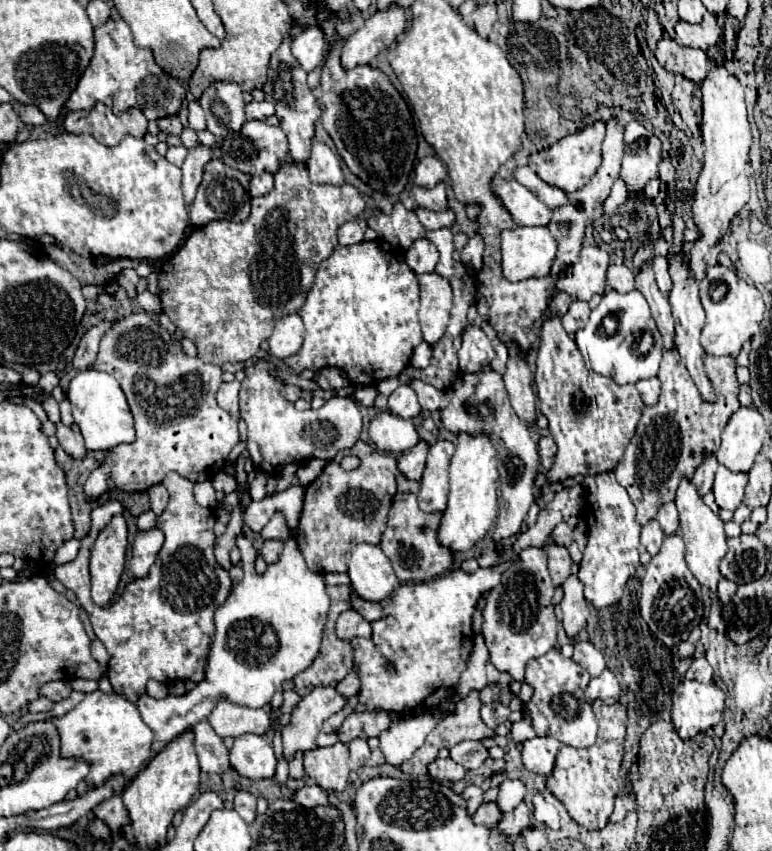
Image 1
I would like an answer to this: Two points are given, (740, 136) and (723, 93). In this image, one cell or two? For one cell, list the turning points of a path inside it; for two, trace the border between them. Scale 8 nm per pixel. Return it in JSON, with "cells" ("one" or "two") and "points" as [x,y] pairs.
{"cells":"one","points":[[725,115]]}

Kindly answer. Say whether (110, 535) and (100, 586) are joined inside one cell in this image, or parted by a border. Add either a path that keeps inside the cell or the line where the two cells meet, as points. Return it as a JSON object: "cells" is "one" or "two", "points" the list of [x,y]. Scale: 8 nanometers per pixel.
{"cells":"one","points":[[114,561]]}

